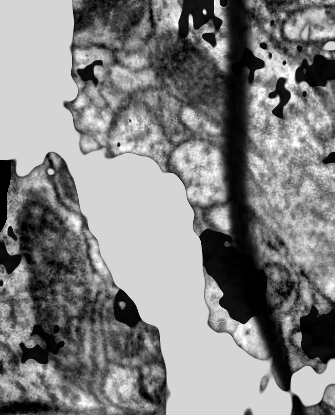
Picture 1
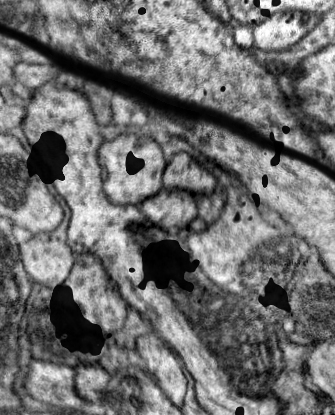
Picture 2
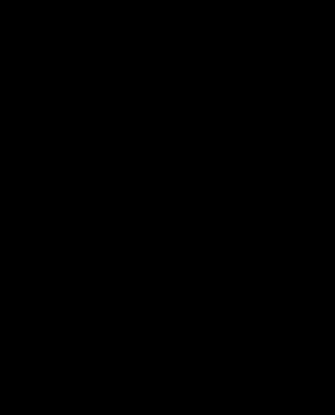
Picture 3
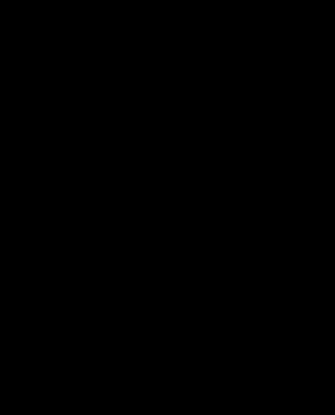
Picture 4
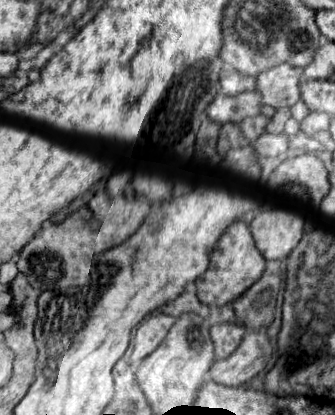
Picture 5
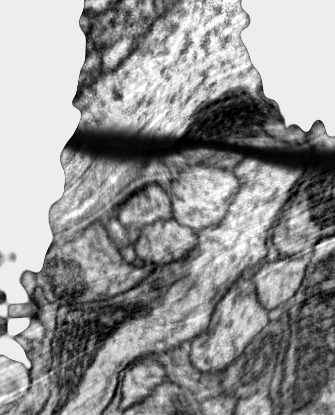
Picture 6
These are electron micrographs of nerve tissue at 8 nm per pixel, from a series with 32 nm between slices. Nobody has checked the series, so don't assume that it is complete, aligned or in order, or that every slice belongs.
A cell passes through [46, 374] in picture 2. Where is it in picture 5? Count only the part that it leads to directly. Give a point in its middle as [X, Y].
[239, 369]

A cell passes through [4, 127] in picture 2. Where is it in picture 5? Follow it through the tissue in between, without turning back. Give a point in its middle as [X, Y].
[271, 145]

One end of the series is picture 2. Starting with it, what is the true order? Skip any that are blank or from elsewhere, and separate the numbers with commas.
2, 1, 6, 5

